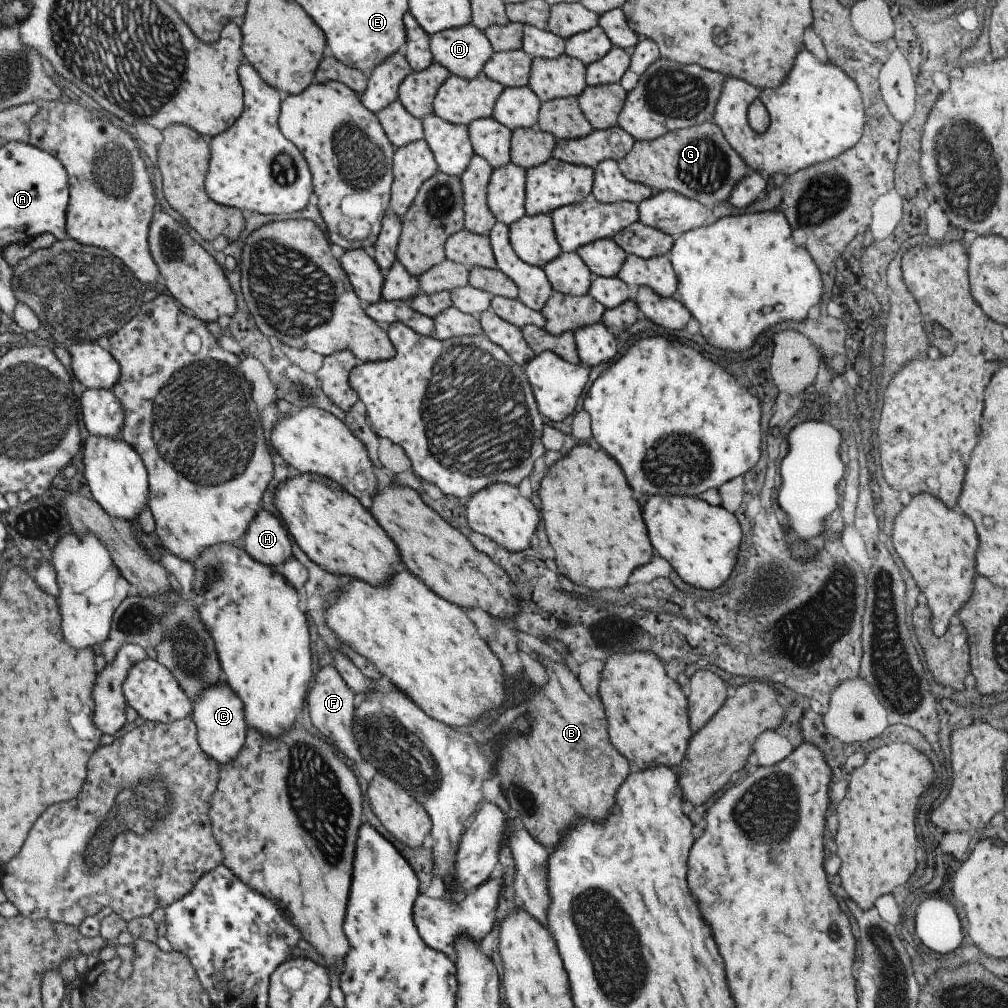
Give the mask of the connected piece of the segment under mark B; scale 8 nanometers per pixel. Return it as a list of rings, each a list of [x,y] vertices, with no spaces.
[[[540,656],[540,662],[545,666],[548,682],[542,686],[540,690],[534,693],[534,700],[528,704],[528,716],[532,718],[532,734],[524,736],[524,738],[508,738],[508,742],[504,742],[504,750],[500,750],[500,762],[496,766],[496,774],[502,776],[502,792],[510,804],[512,810],[518,812],[518,816],[522,819],[524,828],[546,848],[556,848],[556,844],[565,837],[567,832],[573,827],[577,819],[585,819],[593,823],[604,823],[605,820],[612,814],[612,809],[615,808],[615,796],[618,789],[623,785],[623,782],[632,774],[634,768],[624,756],[622,756],[614,745],[610,742],[608,734],[607,716],[603,702],[598,694],[589,695],[584,690],[582,683],[577,679],[572,672],[568,670],[564,663],[554,662],[544,659]]]

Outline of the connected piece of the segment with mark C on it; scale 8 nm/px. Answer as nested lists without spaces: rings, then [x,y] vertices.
[[[217,683],[206,685],[192,700],[193,711],[190,718],[197,728],[197,739],[200,748],[214,758],[220,765],[229,763],[240,754],[247,735],[247,722],[244,714],[244,704],[236,691],[229,684]]]

